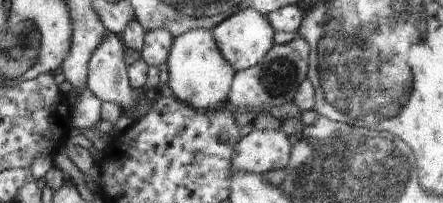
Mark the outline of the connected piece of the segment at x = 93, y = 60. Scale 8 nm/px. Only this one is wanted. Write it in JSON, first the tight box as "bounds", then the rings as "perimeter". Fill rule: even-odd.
{"bounds":[87,32,146,117],"perimeter":[[[106,32],[104,38],[95,47],[92,55],[89,57],[88,71],[87,71],[87,87],[98,99],[102,102],[115,103],[123,114],[132,117],[131,111],[129,110],[139,100],[146,99],[144,91],[139,97],[136,97],[132,93],[133,87],[130,85],[129,77],[127,74],[127,63],[125,62],[125,45],[121,36],[113,34],[112,32]]]}

